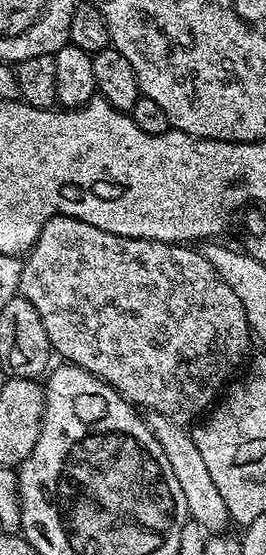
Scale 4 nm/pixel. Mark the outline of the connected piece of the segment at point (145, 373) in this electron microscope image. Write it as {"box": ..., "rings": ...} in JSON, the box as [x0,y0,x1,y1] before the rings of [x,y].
{"box":[20,214,250,424],"rings":[[[60,214],[57,218],[51,218],[42,228],[38,240],[28,251],[23,263],[20,294],[26,300],[30,300],[30,304],[34,304],[38,316],[42,316],[42,324],[46,328],[46,336],[50,340],[53,351],[59,357],[61,354],[64,357],[61,359],[65,363],[81,366],[83,370],[90,372],[94,377],[107,382],[129,402],[142,408],[146,406],[146,410],[153,414],[161,414],[181,424],[189,424],[188,422],[192,421],[195,423],[217,401],[218,395],[225,389],[229,379],[233,377],[231,374],[236,369],[239,371],[249,357],[250,329],[241,301],[238,300],[233,289],[211,267],[210,261],[203,257],[199,249],[193,248],[191,245],[155,242],[149,238],[118,236],[114,232],[102,232],[102,228],[94,228],[94,224],[86,224],[77,218]]]}

